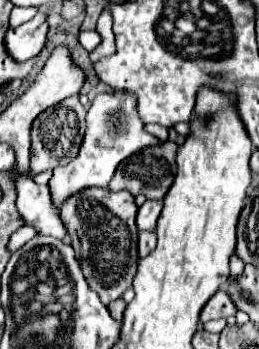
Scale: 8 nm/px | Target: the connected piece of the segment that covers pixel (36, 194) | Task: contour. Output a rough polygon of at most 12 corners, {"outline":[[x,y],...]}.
{"outline":[[17,178],[17,210],[39,236],[67,236],[49,188]]}

